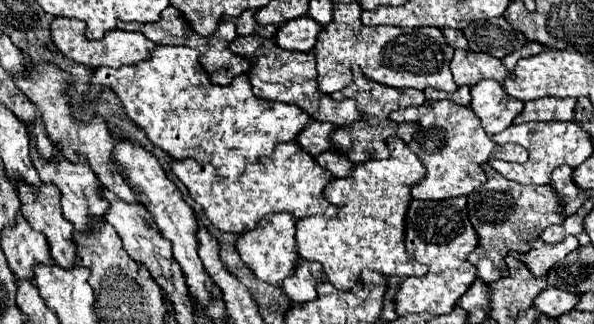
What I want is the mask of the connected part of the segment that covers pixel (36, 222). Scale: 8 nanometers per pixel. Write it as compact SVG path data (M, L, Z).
M22 180L16 182L16 190L22 202L22 214L28 220L28 224L46 234L46 240L50 244L50 254L54 260L58 260L58 264L62 268L72 268L74 266L74 258L76 258L76 246L74 246L74 228L72 224L62 216L62 208L60 208L60 192L54 184L40 184L38 188L34 188L32 184L22 184Z

